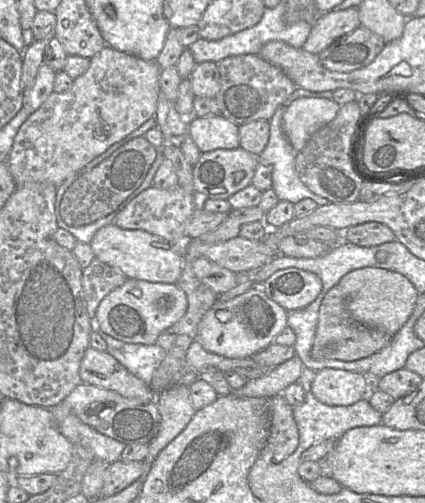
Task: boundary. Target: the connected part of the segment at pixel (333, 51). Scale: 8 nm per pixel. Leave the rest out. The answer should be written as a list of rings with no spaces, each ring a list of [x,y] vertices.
[[[360,26],[334,40],[318,57],[328,70],[348,73],[370,64],[385,45],[381,36]]]

